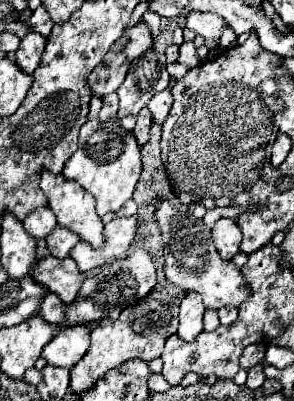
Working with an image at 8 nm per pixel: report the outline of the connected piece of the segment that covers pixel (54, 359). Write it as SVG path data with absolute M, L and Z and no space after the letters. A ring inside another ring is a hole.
M72 326L60 330L56 338L52 338L48 346L44 346L42 358L46 358L52 366L76 366L90 348L90 330L92 328L88 326Z

